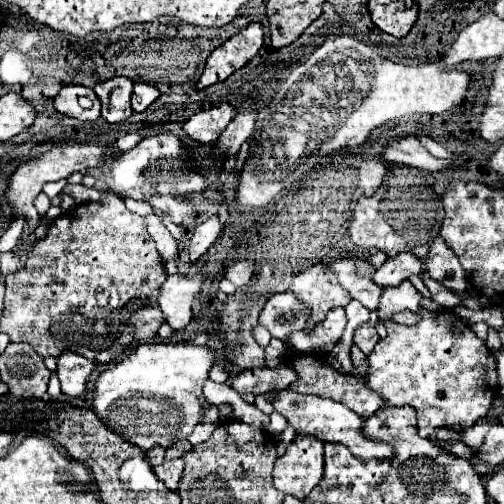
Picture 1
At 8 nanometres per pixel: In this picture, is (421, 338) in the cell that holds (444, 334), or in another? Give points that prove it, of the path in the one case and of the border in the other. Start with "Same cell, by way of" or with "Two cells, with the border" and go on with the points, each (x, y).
Same cell, by way of (433, 330)

